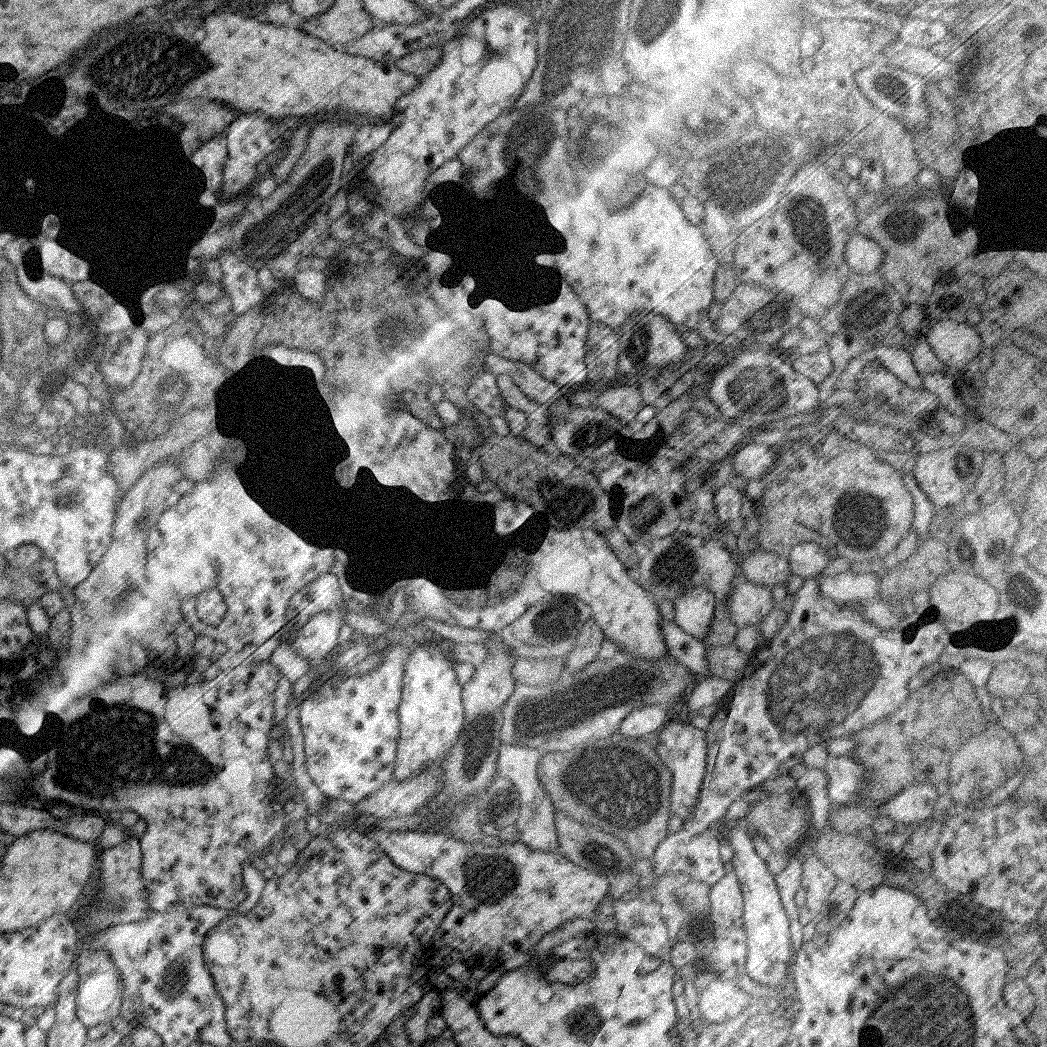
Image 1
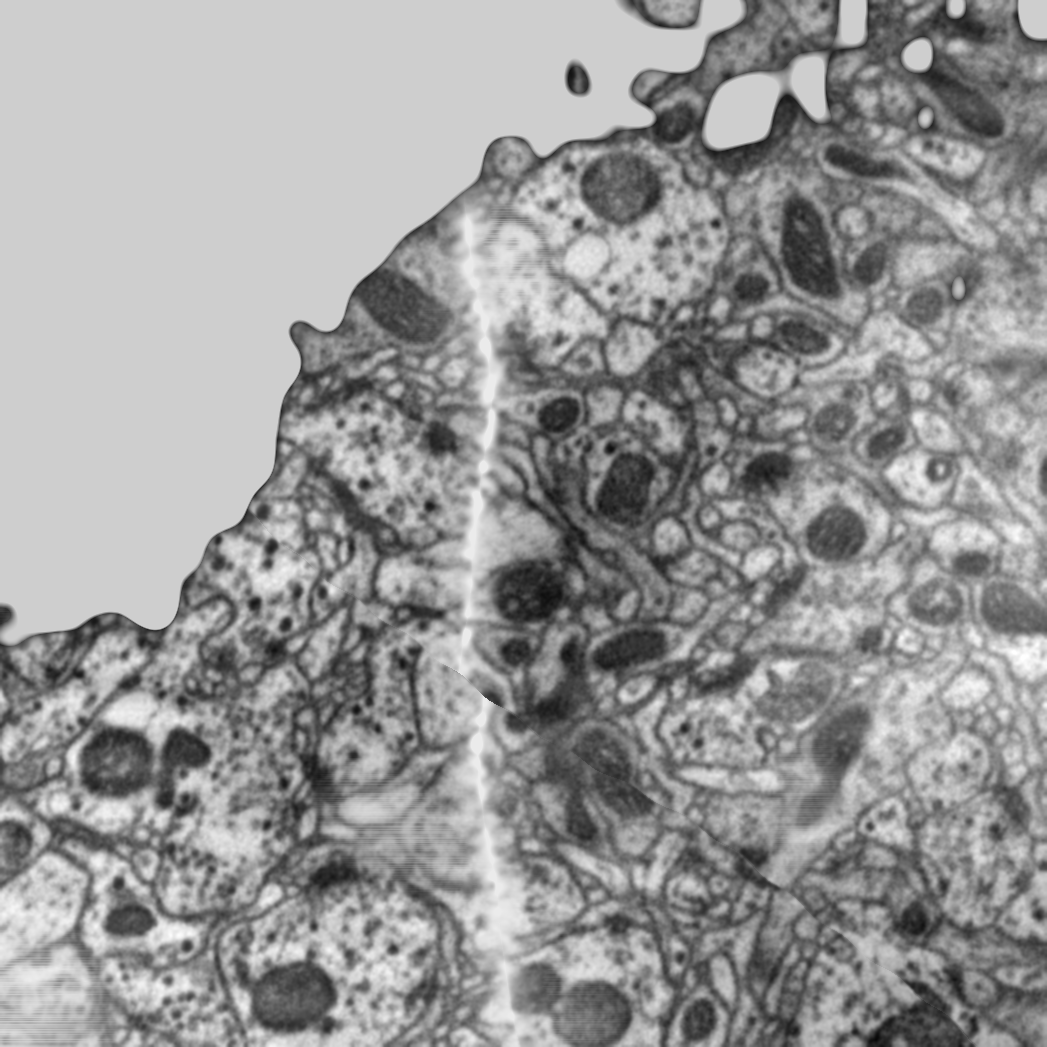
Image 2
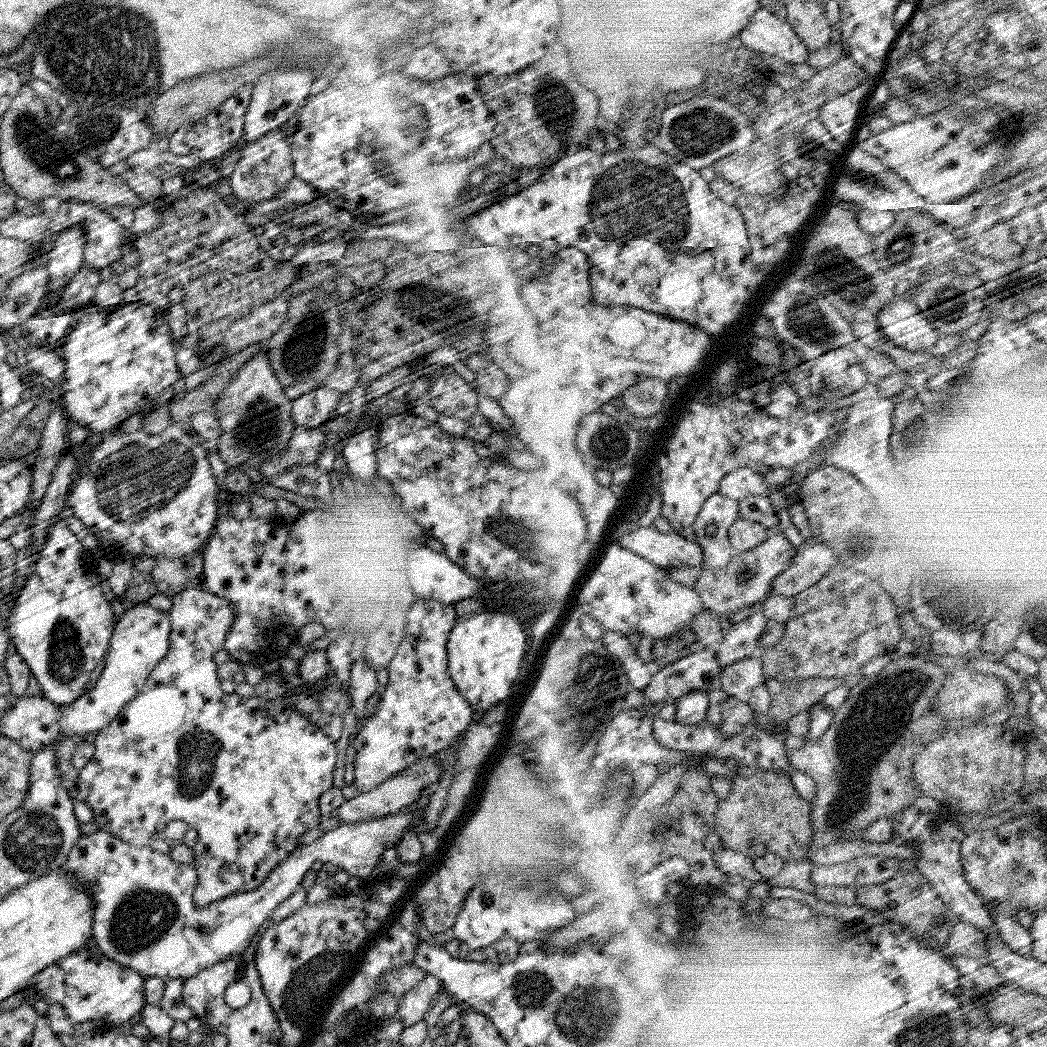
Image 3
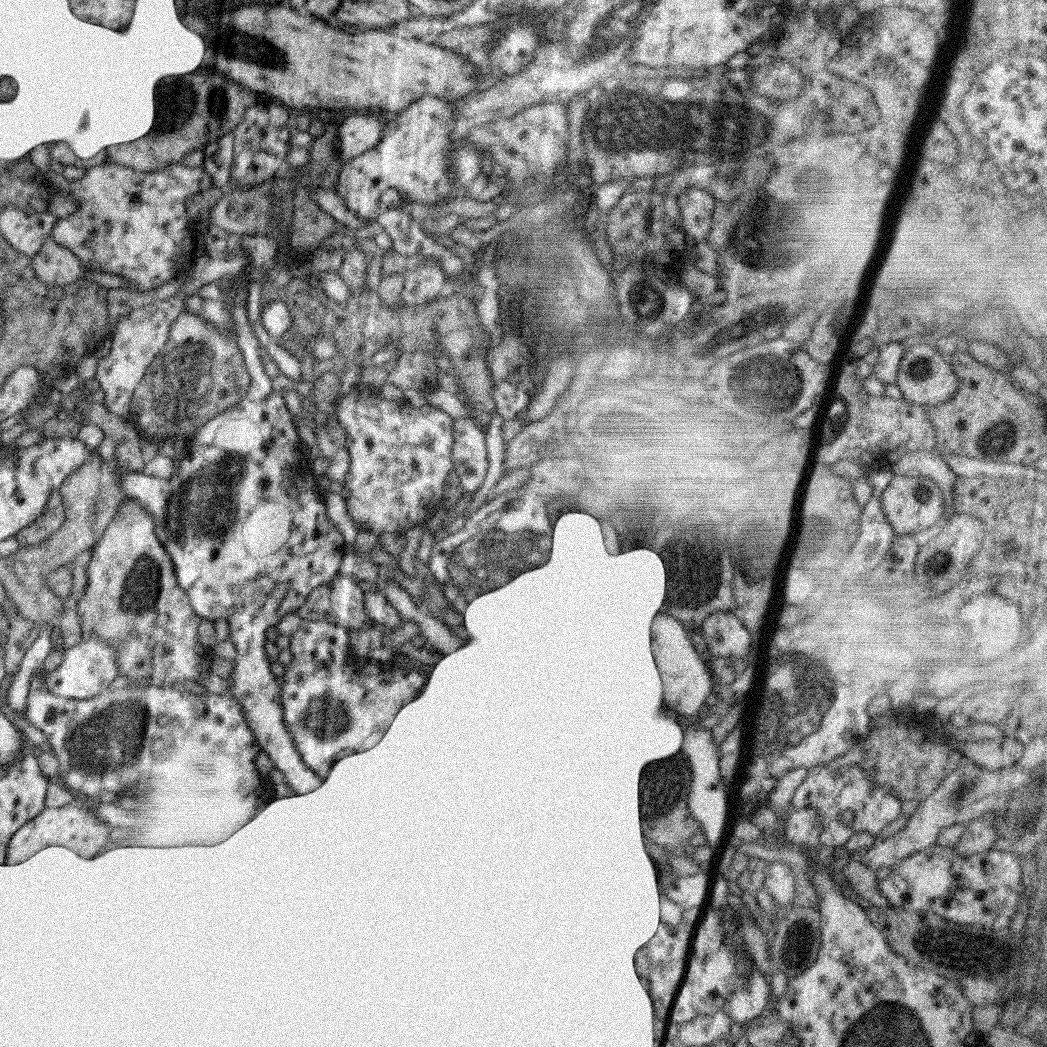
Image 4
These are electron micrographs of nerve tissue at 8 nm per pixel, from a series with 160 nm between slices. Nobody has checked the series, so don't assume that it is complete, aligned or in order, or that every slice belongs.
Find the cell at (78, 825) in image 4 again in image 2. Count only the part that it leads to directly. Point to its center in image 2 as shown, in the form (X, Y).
(28, 913)

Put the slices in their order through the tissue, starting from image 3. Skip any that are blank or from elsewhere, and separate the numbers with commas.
3, 2, 1, 4

